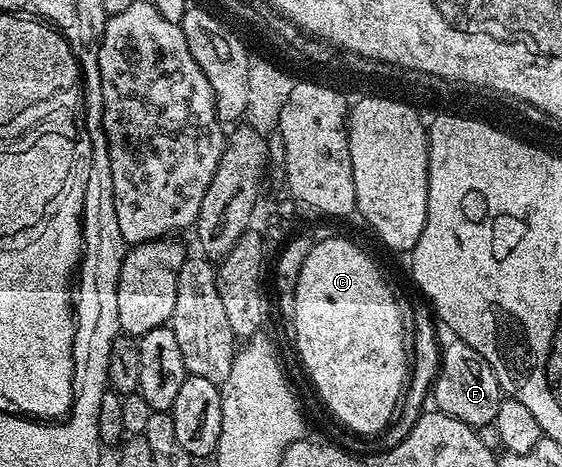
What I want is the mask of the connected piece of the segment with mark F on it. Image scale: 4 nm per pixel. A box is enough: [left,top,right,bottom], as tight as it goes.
[431,341,502,429]

